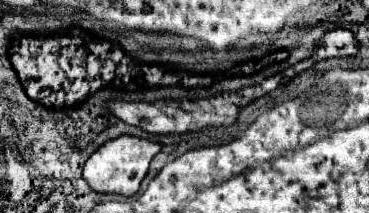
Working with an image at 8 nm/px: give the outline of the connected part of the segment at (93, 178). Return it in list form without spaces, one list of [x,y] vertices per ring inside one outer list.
[[[131,135],[111,139],[105,145],[101,145],[87,159],[85,169],[83,169],[83,179],[97,193],[115,193],[115,195],[123,195],[123,197],[133,197],[139,191],[141,181],[149,171],[151,159],[159,151],[161,151],[161,145],[147,141],[147,139],[139,139],[139,137],[131,137]]]

